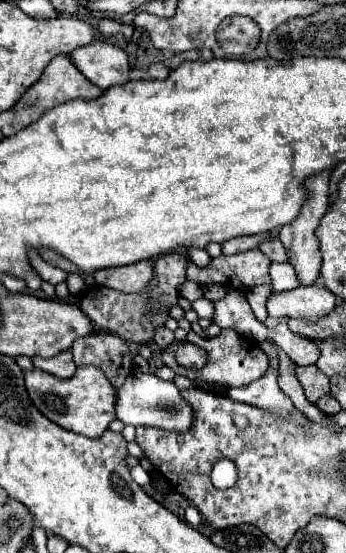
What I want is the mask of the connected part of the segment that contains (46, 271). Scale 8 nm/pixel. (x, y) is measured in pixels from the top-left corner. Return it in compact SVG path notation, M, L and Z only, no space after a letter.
M34 258L34 268L38 270L38 274L42 276L43 281L53 285L60 284L62 280L66 280L68 274L70 274L70 272L66 272L66 270L60 270L60 268L44 262L42 258Z

